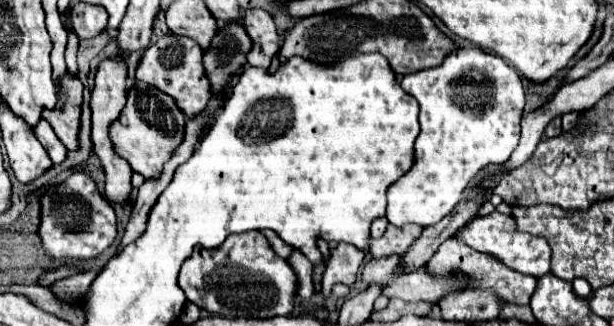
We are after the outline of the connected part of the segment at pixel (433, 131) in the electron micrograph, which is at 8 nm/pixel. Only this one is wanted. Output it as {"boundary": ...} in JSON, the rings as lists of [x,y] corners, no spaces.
{"boundary":[[[456,48],[440,66],[406,74],[402,88],[420,104],[420,134],[416,138],[416,162],[400,180],[388,188],[386,218],[392,226],[420,224],[428,228],[440,222],[460,202],[462,192],[488,164],[502,164],[510,158],[520,138],[520,118],[524,110],[524,88],[518,72],[510,68],[500,56],[488,54],[480,48]]]}

